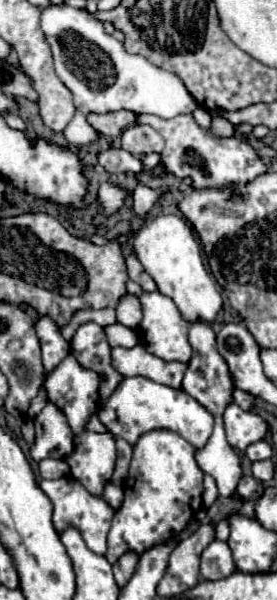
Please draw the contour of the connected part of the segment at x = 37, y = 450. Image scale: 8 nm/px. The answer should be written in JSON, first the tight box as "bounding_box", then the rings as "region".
{"bounding_box":[29,403,73,461],"region":[[[47,403],[35,417],[35,443],[29,449],[29,457],[33,461],[63,461],[71,455],[73,447],[73,431],[69,429],[65,413],[55,403]]]}

